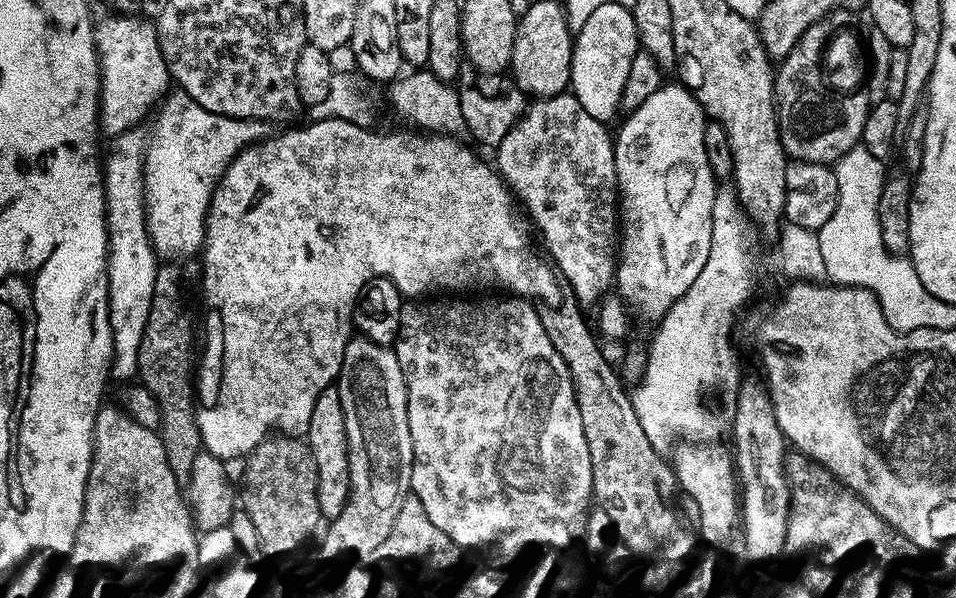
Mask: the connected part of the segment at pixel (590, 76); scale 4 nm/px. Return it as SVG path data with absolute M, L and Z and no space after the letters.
M614 2L598 6L581 28L575 29L572 42L572 65L570 66L571 95L582 102L582 110L590 118L611 121L612 114L620 105L621 92L630 74L630 62L641 51L638 30L634 26L632 10Z

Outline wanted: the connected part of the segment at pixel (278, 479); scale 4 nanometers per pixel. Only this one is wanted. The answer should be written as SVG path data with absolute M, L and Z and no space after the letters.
M272 434L248 453L243 464L240 484L238 480L238 504L250 514L250 522L254 522L260 556L284 558L295 553L296 546L322 520L316 501L316 467L307 443L294 436Z

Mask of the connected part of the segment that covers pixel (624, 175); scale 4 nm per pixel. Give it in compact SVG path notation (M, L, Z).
M661 83L660 88L646 98L646 102L623 118L624 125L614 136L618 224L622 229L618 240L614 288L635 315L637 312L644 320L659 322L677 307L678 298L690 290L694 278L698 278L702 266L706 266L706 257L710 255L710 226L718 180L706 162L706 146L702 143L706 123L704 111L683 84Z

